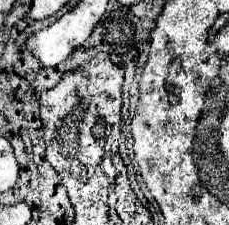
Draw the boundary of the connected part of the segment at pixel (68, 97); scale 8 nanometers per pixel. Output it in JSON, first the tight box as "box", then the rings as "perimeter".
{"box":[39,54,123,146],"perimeter":[[[97,54],[83,66],[65,72],[61,82],[43,92],[39,98],[41,106],[41,122],[43,130],[51,130],[55,122],[63,122],[71,110],[87,110],[87,114],[99,114],[99,118],[107,118],[111,126],[115,126],[115,146],[119,146],[119,118],[121,118],[121,84],[123,84],[123,68],[111,62],[109,54]]]}

